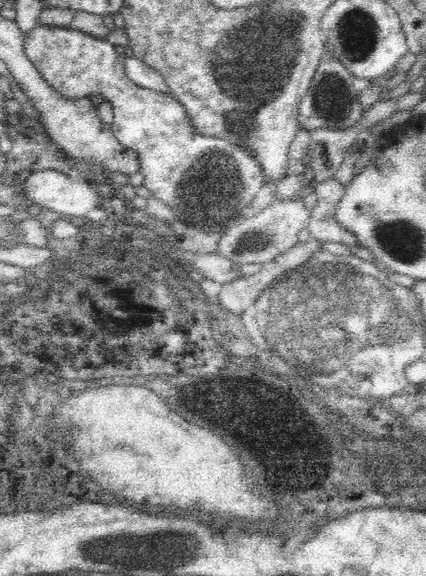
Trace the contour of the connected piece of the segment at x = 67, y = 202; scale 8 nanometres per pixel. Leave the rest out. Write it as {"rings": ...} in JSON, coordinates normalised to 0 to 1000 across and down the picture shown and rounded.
{"rings":[[[120,293],[77,295],[52,318],[52,328],[77,356],[87,356],[99,365],[129,366],[146,377],[195,377],[200,370],[230,363],[237,352],[235,339],[209,318],[214,314],[204,309],[176,313],[162,309],[157,302]]]}

